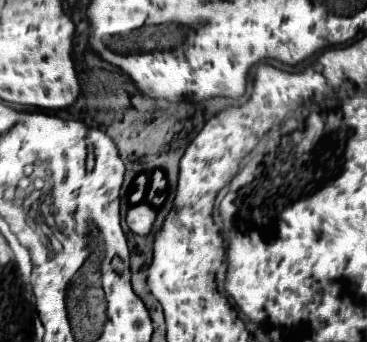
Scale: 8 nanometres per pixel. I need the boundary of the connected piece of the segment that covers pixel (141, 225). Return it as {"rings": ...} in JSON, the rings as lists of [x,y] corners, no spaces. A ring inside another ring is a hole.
{"rings":[[[138,204],[130,208],[126,214],[128,228],[138,236],[148,236],[152,232],[154,222],[156,222],[156,210],[148,204]]]}

